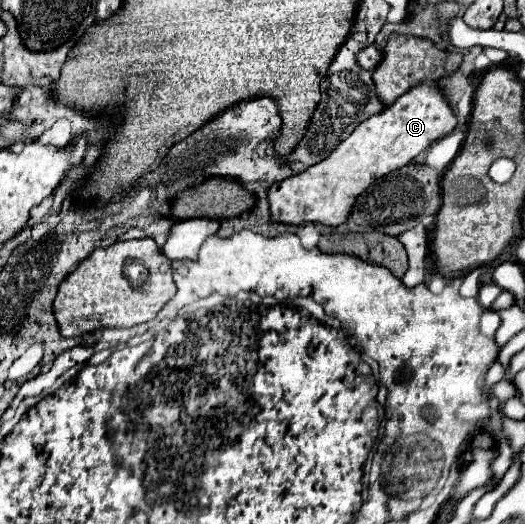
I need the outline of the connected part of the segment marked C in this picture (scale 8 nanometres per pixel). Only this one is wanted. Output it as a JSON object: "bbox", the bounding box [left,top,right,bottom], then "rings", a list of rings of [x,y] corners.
{"bbox":[268,84,456,226],"rings":[[[418,84],[404,92],[380,114],[370,116],[322,162],[308,170],[276,182],[268,190],[270,220],[278,224],[324,224],[340,226],[348,220],[356,198],[380,176],[406,166],[432,142],[456,128],[456,116],[440,88]]]}

